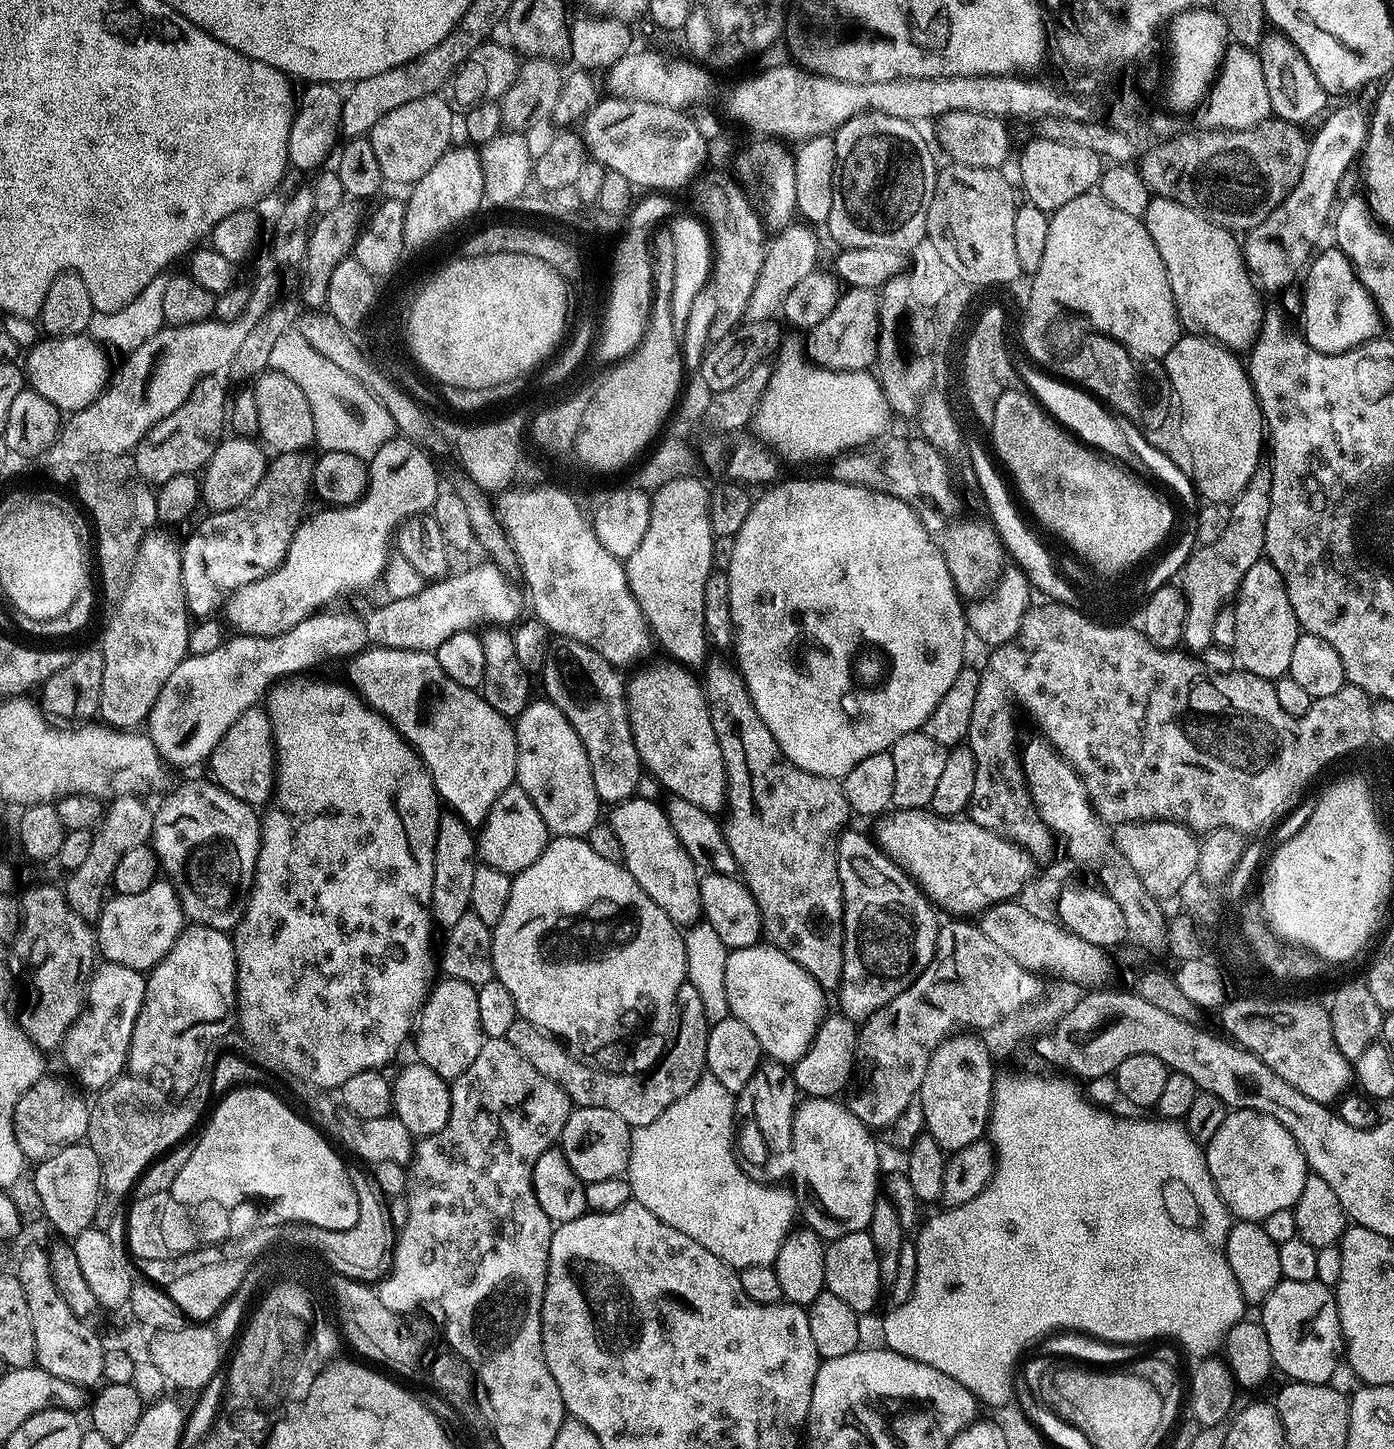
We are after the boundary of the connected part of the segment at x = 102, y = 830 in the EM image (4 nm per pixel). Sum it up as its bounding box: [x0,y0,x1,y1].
[62,794,153,922]

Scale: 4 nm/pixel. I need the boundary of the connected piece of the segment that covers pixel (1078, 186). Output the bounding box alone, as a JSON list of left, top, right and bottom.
[1020,140,1101,214]

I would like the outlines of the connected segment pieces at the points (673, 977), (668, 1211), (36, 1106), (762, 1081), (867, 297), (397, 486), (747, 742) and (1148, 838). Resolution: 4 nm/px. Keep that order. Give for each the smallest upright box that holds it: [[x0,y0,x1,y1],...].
[[492,836,687,1044],[626,1074,798,1270],[14,1075,90,1162],[743,1062,798,1182],[806,288,880,372],[226,438,438,636],[702,659,850,990],[1123,820,1200,898]]

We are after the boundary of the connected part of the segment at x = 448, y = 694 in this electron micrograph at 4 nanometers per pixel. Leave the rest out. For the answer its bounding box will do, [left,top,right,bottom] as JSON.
[348,646,516,830]

